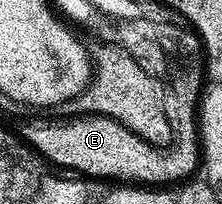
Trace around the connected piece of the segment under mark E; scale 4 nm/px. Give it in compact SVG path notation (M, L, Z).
M126 20L112 22L107 31L110 43L117 44L129 56L136 58L136 62L140 62L140 66L144 66L144 70L164 86L164 102L174 143L169 148L157 148L132 134L128 126L120 126L120 122L103 116L51 121L30 118L22 128L23 138L48 163L58 167L55 169L78 173L86 178L99 176L102 180L129 182L137 186L172 186L168 184L193 177L194 167L197 169L200 164L200 97L204 92L204 49L197 32L189 27Z

